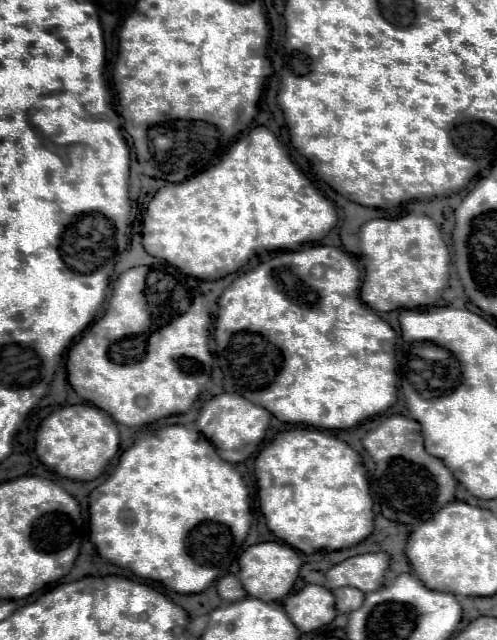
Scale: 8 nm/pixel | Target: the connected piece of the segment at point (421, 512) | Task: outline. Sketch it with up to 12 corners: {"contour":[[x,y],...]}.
{"contour":[[391,415],[365,435],[375,505],[415,525],[457,481],[425,451],[417,421]]}

